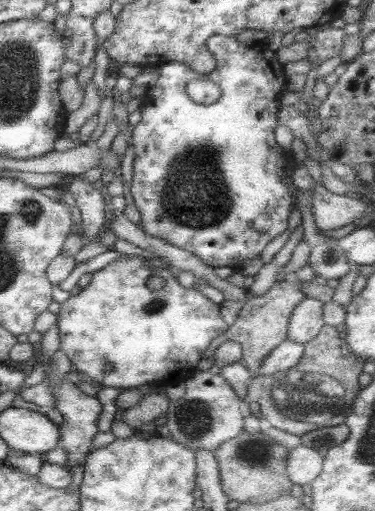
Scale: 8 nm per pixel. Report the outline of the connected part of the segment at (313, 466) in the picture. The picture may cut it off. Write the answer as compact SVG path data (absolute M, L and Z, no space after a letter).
M303 444L289 449L285 467L289 480L296 485L308 485L322 471L323 456Z

